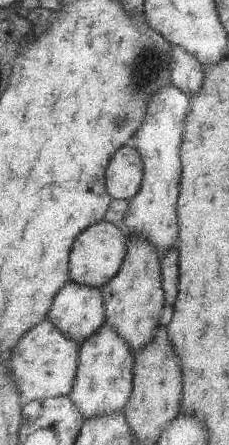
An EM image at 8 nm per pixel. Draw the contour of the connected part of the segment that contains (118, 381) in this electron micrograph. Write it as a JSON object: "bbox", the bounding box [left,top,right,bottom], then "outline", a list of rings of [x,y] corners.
{"bbox":[70,322,135,421],"outline":[[[106,322],[81,345],[80,355],[79,372],[70,397],[80,408],[83,421],[122,411],[132,395],[135,381],[135,354],[132,346],[111,323]]]}

